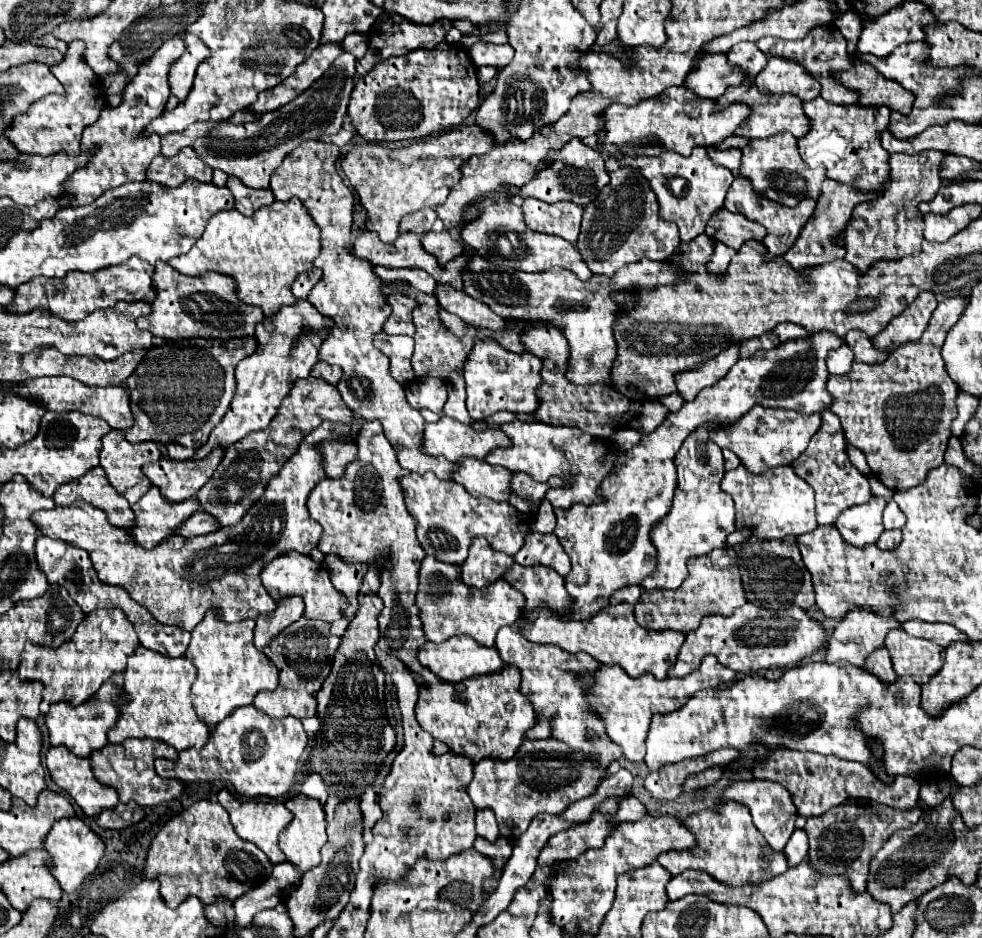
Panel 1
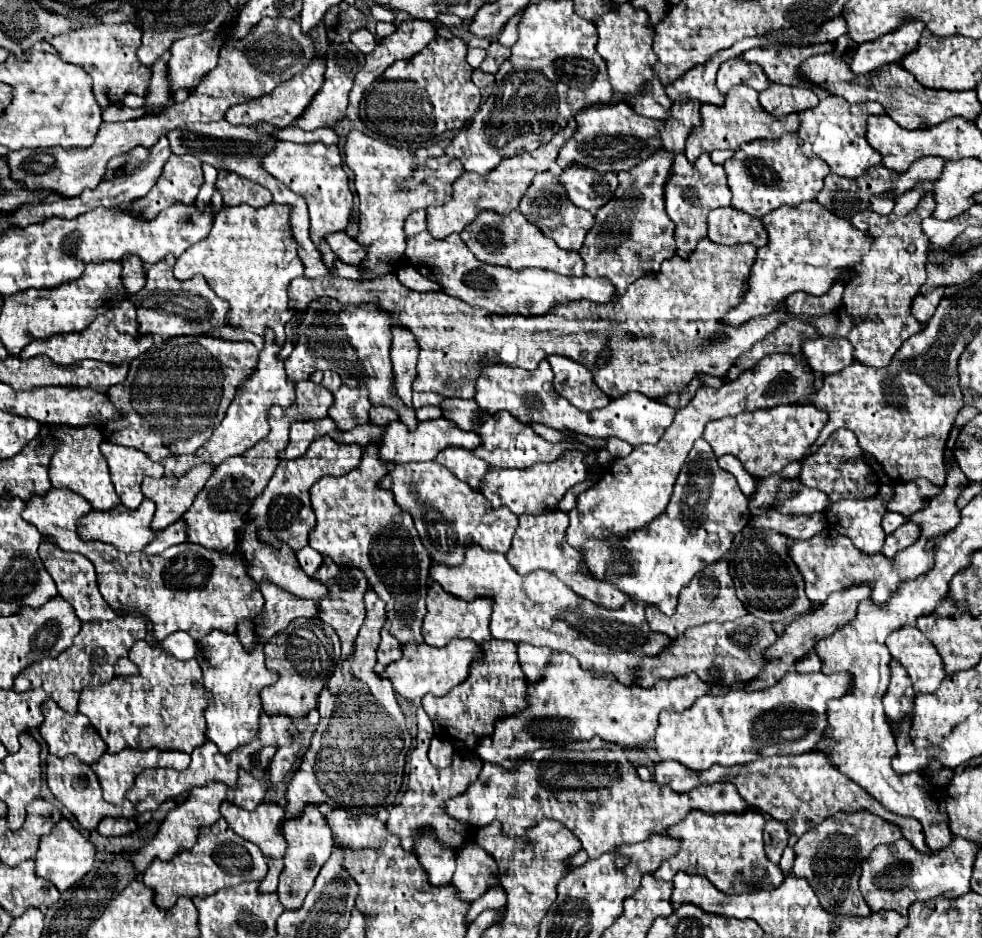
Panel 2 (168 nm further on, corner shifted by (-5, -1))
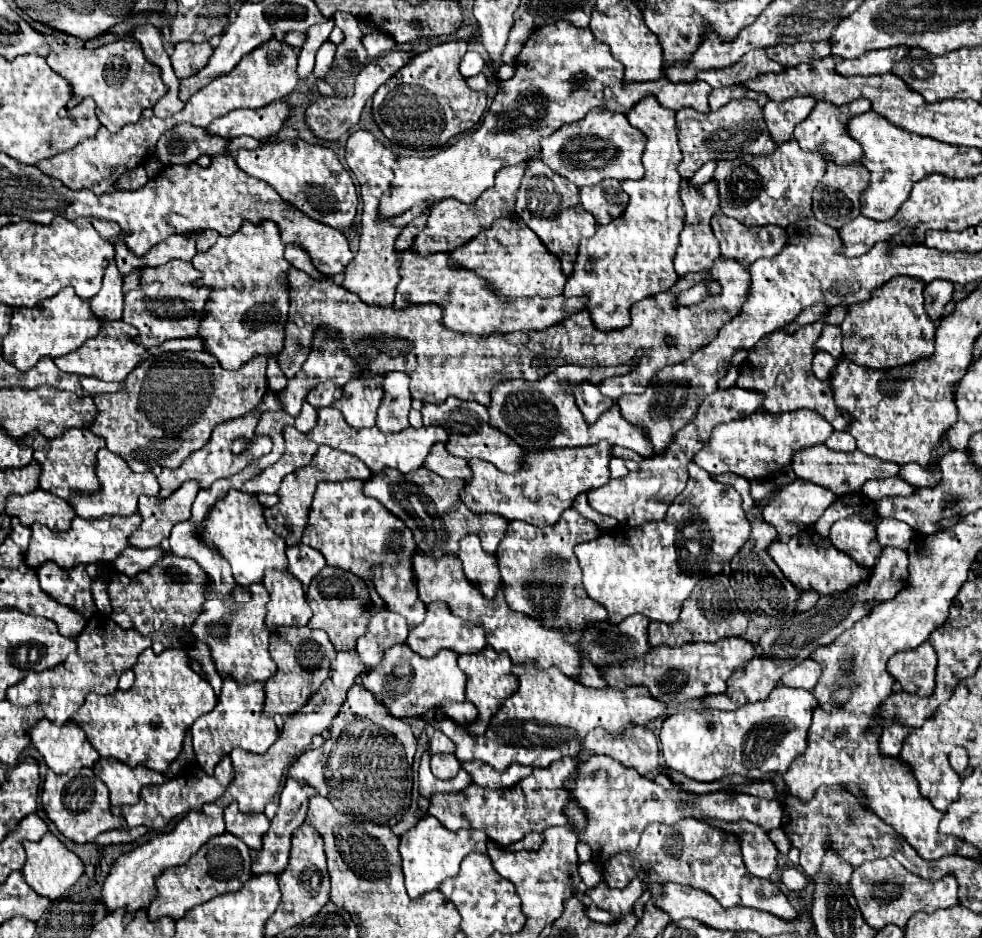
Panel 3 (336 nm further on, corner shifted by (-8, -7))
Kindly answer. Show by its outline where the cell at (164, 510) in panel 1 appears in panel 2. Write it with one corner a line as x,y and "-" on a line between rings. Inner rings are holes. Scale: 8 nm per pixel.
144,500
136,510
128,510
128,508
124,508
124,506
118,504
116,508
112,508
108,512
92,510
90,514
86,514
84,518
80,518
76,522
76,528
78,528
78,536
84,538
84,540
100,540
100,542
116,546
120,552
130,554
130,552
142,550
156,536
148,528
148,522
152,522
152,514
154,514
154,506
148,500

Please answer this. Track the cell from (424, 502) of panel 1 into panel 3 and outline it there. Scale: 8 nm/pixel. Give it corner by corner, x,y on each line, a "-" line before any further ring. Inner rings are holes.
419,468
409,474
399,474
395,470
383,470
381,474
373,474
365,482
365,496
377,498
389,512
399,516
415,536
417,546
423,552
443,552
449,556
457,556
459,540
467,534
477,534
481,538
483,550
495,554
499,542
507,534
509,520
503,520
503,516
495,514
475,514
469,508
465,508
461,500
465,484
463,480
443,480
441,476
435,476
435,472
427,468

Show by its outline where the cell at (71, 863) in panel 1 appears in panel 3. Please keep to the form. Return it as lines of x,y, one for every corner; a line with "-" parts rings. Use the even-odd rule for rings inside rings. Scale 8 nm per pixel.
45,834
39,842
25,842
25,852
27,852
27,862
23,866
23,876
27,880
27,884
41,896
47,896
51,900
63,896
85,872
85,864
81,862
81,858
71,852
55,834

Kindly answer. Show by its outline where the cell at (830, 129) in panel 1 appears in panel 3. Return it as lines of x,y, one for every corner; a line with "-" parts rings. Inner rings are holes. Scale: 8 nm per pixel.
859,98
845,106
835,106
831,102
817,102
811,116
807,116
807,120
803,120
799,128
795,128
795,140
803,150
817,150
817,148
829,150
829,156
831,160
835,160
835,164
859,164
863,160
863,148
859,146
857,140
847,136
847,124
851,118
865,114
869,110
871,110
871,102
865,98

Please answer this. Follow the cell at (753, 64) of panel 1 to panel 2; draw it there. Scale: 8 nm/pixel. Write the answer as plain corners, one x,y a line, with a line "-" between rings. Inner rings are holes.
734,58
724,62
724,66
720,66
716,86
722,94
726,94
736,84
748,84
750,88
762,92
764,88
768,88
770,82
766,74
760,70
760,66
746,64
746,62
740,62
740,58

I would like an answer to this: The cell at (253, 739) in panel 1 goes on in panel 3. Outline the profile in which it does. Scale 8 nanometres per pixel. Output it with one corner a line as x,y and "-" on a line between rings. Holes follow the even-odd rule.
225,756
215,766
213,776
207,776
197,764
193,764
191,770
187,770
185,774
173,778
171,782
167,782
163,786
147,786
147,788
143,788
141,798
139,798
137,804
133,804
133,806
113,806
111,812
119,814
119,808
121,808
121,816
125,818
127,826
141,826
141,824
145,824
149,828
163,830
173,818
187,814
191,808
193,810
201,810
203,804
215,802
225,792
227,784
231,782
231,776
233,776
233,768
231,768
231,758
229,756

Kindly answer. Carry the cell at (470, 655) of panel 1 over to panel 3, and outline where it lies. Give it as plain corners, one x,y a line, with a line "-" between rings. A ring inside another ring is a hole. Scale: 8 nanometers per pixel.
407,644
393,646
385,652
383,664
369,670
363,686
375,694
375,698
389,708
393,716
421,716
435,708
443,700
465,700
465,674
457,666
457,652
441,650
433,658
423,658
415,654

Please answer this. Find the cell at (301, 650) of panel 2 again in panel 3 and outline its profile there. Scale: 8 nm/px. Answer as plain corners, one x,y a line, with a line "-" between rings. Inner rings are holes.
291,626
291,628
275,628
271,632
269,652
277,664
277,672
273,680
267,680
265,684
267,698
265,698
263,712
267,716
275,716
275,714
291,716
299,712
307,704
307,700
319,690
319,684
327,680
331,660
335,658
335,648
327,632
313,630
307,626
301,626
301,628

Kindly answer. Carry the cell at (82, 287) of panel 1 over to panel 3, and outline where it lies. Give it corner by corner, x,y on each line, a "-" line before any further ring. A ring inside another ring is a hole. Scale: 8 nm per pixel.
63,288
57,296
39,302
35,308
13,308
11,330
3,338
3,358
19,370
33,368
39,358
57,358
81,348
99,332
101,320
91,312
89,300
75,296
71,288

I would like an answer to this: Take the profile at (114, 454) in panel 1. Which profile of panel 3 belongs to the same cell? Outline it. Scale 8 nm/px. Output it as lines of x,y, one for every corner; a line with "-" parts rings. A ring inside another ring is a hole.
107,448
97,452
95,472
97,472
97,478
101,482
101,494
87,496
87,498
75,496
69,500
73,504
77,516
81,516
81,518
101,518
105,514
107,516
129,516
129,514
137,512
137,498
141,494
147,494
147,496
159,494
159,484
157,484
157,478
153,472
145,472
145,474
131,472
131,468
127,468
127,462
121,456
109,452

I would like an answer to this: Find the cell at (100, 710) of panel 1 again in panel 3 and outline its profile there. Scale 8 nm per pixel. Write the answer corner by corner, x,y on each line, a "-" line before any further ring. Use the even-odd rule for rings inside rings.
47,718
39,720
35,728
29,732
35,748
43,754
47,766
57,774
79,772
79,768
93,768
99,760
95,748
87,736
83,736
83,728
71,724
51,724

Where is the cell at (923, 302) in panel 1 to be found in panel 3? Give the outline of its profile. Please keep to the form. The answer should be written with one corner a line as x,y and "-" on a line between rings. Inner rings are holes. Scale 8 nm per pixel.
933,280
925,286
925,310
931,316
939,316
943,308
949,304
953,294
953,284
947,284
947,280

